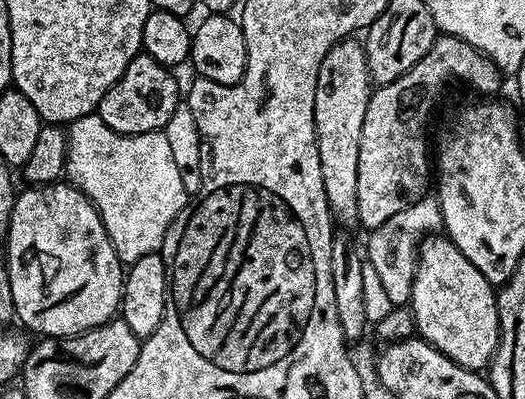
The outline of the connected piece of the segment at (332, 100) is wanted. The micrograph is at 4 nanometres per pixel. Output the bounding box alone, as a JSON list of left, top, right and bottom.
[315,35,373,227]

